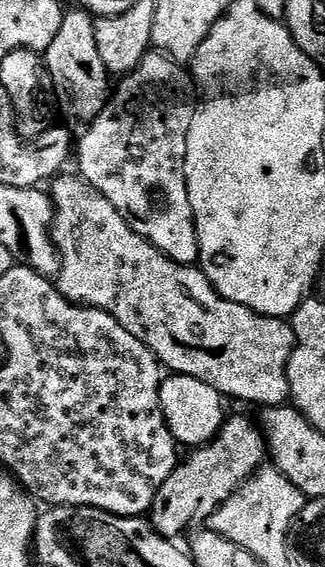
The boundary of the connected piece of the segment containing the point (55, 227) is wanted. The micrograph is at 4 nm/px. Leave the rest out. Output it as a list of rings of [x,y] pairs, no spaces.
[[[60,174],[56,176],[50,184],[52,186],[52,188],[50,187],[50,195],[54,209],[51,234],[52,241],[56,243],[58,253],[58,271],[55,273],[54,283],[60,293],[67,300],[71,300],[73,304],[90,308],[100,308],[104,312],[109,312],[123,328],[130,330],[130,334],[134,334],[134,338],[138,338],[138,342],[145,344],[156,355],[156,359],[160,361],[161,365],[169,373],[177,376],[193,376],[194,378],[198,378],[202,382],[206,382],[206,386],[214,386],[214,390],[218,390],[221,397],[224,398],[233,396],[236,400],[245,400],[248,404],[264,404],[263,406],[283,405],[290,396],[288,390],[288,363],[296,345],[296,335],[294,334],[291,323],[287,319],[278,316],[263,316],[246,306],[242,306],[238,302],[230,302],[224,296],[220,296],[216,287],[210,282],[210,278],[206,278],[206,274],[200,267],[190,264],[179,264],[171,260],[166,254],[162,254],[149,240],[139,236],[125,222],[121,212],[103,194],[91,188],[79,175],[66,175]]]

